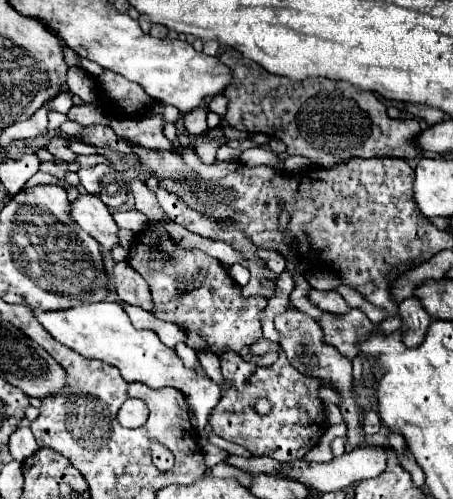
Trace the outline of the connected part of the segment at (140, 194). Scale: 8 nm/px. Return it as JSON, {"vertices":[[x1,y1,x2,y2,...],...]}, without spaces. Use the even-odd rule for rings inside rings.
{"vertices":[[132,181,130,191,136,199,136,209,142,211,150,223,156,221,168,221,164,209,158,205,158,199,154,197,154,193,150,193,150,189,146,189,146,185,142,181]]}

